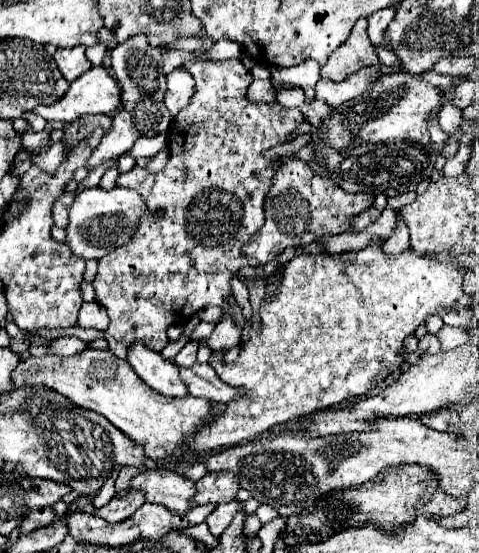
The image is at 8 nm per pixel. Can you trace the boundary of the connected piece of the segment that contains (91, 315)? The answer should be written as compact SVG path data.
M84 303L78 315L78 325L84 329L98 329L104 331L108 327L106 309L98 303Z

